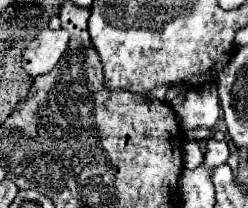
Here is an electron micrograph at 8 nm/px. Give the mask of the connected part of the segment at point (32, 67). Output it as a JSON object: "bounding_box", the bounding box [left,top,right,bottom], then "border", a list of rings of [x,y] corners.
{"bounding_box":[24,30,68,76],"border":[[[42,30],[24,50],[24,70],[32,76],[40,76],[50,72],[58,60],[62,58],[68,46],[66,30]]]}

